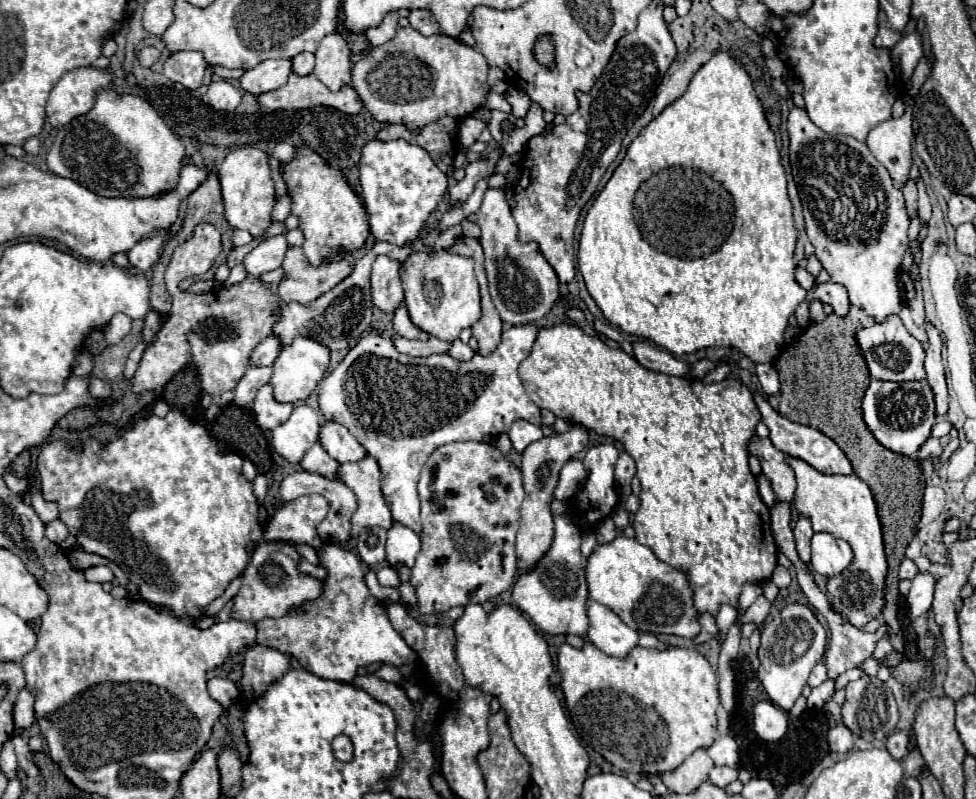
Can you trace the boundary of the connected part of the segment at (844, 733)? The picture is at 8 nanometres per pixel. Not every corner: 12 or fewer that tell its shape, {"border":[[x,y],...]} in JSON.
{"border":[[845,725],[829,729],[830,752],[847,753],[853,735]]}

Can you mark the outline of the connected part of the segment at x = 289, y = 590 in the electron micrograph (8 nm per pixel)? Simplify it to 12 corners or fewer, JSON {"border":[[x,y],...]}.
{"border":[[261,541],[235,595],[233,617],[279,619],[319,599],[323,581],[301,555]]}

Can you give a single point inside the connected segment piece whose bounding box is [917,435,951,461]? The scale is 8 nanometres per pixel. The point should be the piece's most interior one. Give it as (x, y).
(933, 447)

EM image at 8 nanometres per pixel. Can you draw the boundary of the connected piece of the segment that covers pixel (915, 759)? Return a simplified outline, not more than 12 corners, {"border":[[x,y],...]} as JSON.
{"border":[[913,753],[903,761],[905,775],[917,775],[925,765],[921,753]]}

